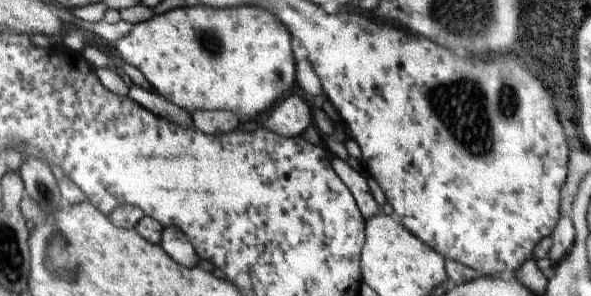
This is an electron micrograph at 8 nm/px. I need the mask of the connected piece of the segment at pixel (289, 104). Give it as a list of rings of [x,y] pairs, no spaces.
[[[297,91],[279,100],[270,111],[272,114],[258,129],[267,129],[282,137],[302,136],[313,122],[312,110]]]

